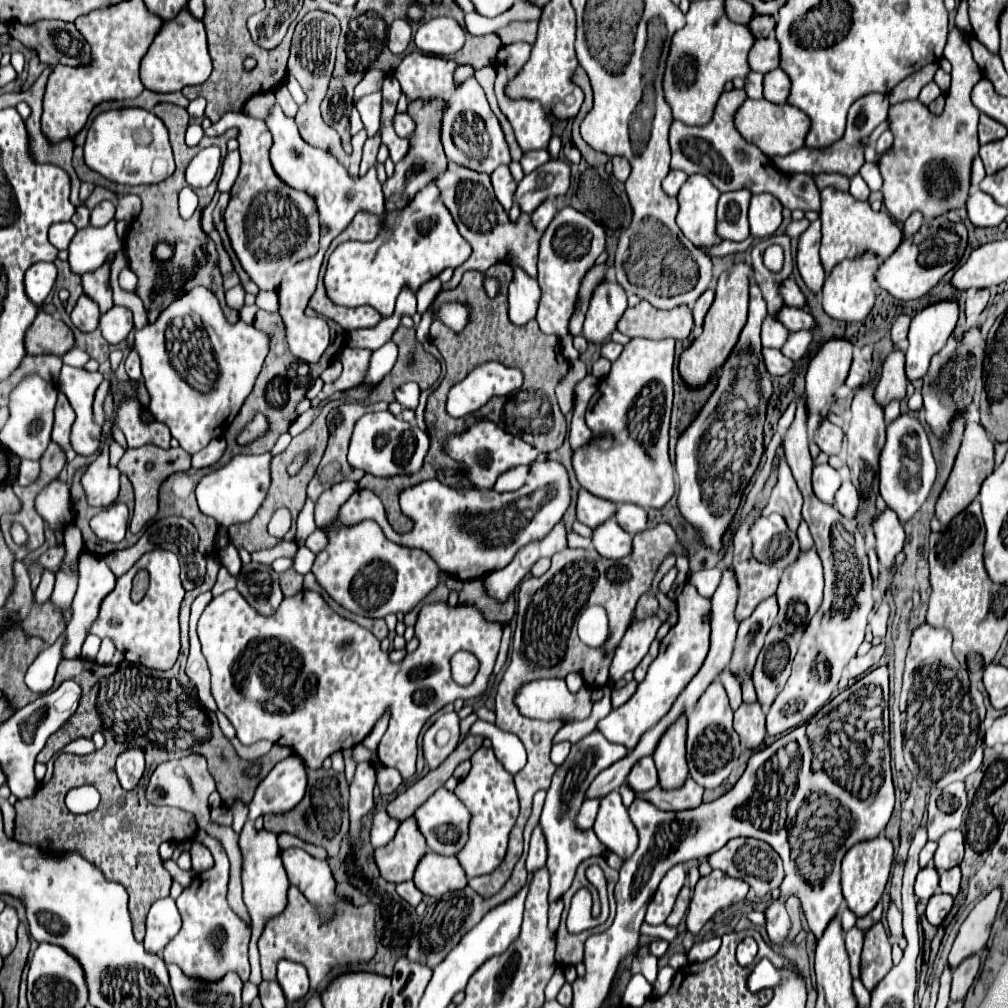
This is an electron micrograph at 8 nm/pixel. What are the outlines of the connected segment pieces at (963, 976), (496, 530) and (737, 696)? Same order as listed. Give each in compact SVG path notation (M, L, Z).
M971 956L967 962L961 962L961 966L953 972L951 1002L959 1002L967 996L967 990L975 982L977 972L979 972L979 956Z
M539 462L537 470L533 470L529 474L529 480L523 488L515 490L515 492L495 492L495 490L477 490L477 488L449 488L445 484L441 484L439 480L427 480L421 482L417 486L405 488L399 494L399 504L401 504L401 512L413 520L413 530L407 534L399 534L395 532L389 522L385 520L385 512L383 512L383 504L379 500L379 496L371 490L357 490L341 508L339 512L339 524L351 526L355 522L361 520L375 520L381 530L385 532L385 536L401 546L407 548L419 548L425 550L443 572L447 572L449 576L455 576L457 580L465 582L465 580L477 580L487 576L493 570L501 570L505 568L513 556L517 554L519 548L523 548L525 544L533 542L533 540L541 540L565 514L567 506L571 502L571 488L569 488L569 476L565 472L565 468L559 462Z
M725 668L725 670L719 674L719 680L723 682L723 686L725 686L725 690L727 690L727 696L729 696L731 708L737 710L739 704L743 702L743 700L741 700L741 684L739 684L737 676L735 676L729 668Z

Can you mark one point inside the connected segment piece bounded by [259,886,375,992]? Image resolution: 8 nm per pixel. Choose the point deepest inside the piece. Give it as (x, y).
(301, 934)

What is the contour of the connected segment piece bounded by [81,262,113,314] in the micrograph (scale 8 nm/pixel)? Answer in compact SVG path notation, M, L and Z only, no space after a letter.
M105 262L105 266L101 270L97 270L95 274L83 274L81 276L85 296L89 296L93 302L99 304L101 314L105 314L113 306L111 288L109 288L109 266L111 264Z

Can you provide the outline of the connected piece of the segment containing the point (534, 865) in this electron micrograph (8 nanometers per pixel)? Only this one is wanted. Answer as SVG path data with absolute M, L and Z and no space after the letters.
M537 824L533 834L531 834L531 846L529 846L529 856L527 856L527 872L535 872L545 866L547 860L547 844L541 826Z

